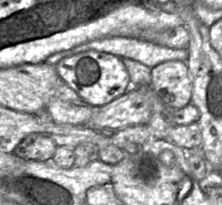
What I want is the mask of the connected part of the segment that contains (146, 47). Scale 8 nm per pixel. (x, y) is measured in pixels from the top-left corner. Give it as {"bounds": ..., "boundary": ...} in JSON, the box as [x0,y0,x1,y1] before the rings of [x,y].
{"bounds":[45,36,189,68],"boundary":[[[115,36],[100,38],[83,43],[67,51],[54,53],[47,58],[45,63],[56,66],[56,64],[66,57],[89,50],[110,53],[121,59],[130,58],[149,68],[170,60],[187,62],[189,55],[186,48],[173,49],[141,39]]]}

